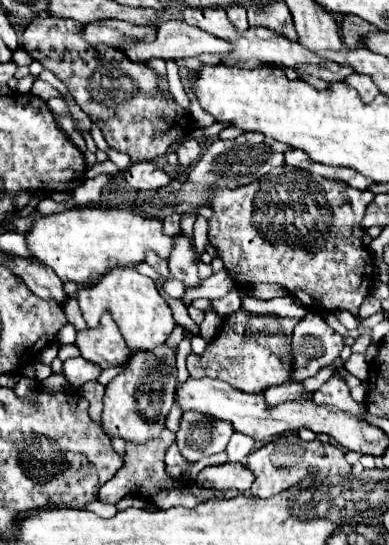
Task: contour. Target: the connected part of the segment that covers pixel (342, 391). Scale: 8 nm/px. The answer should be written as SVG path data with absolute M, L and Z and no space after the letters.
M330 377L312 397L314 403L322 403L322 405L330 405L330 407L338 407L354 417L364 419L364 403L358 403L352 399L350 389L346 387L346 383L338 377Z

